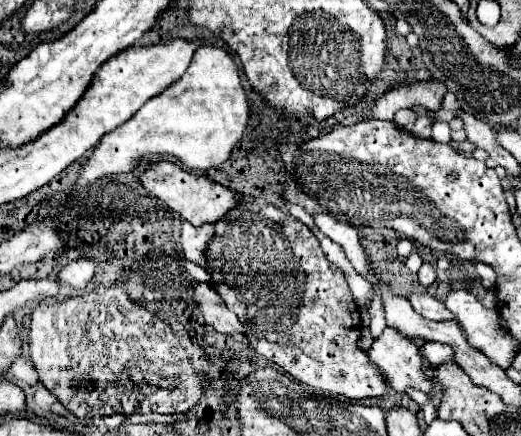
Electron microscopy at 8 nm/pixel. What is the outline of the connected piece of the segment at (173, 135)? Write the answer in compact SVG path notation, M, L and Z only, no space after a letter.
M203 45L195 51L185 75L177 79L173 87L167 87L161 95L149 99L133 119L125 121L101 139L87 163L81 167L75 181L77 187L73 185L71 195L77 195L81 187L107 175L131 173L151 155L171 155L189 169L199 171L219 167L229 159L235 143L243 137L247 121L249 105L233 57L221 47Z

